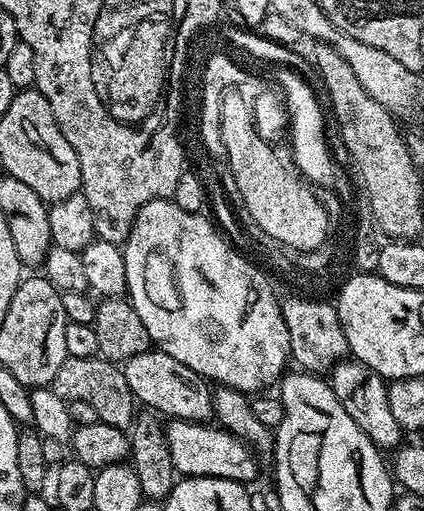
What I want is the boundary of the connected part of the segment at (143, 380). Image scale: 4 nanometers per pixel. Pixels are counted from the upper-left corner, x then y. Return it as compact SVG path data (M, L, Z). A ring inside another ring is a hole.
M149 350L138 354L133 360L123 361L122 371L126 378L126 386L130 386L133 397L140 400L145 409L151 410L161 417L173 420L192 420L202 424L213 419L212 393L209 381L205 380L190 366L182 366L178 358L170 358L170 354L159 350Z

